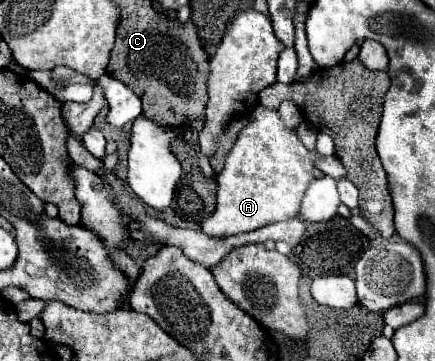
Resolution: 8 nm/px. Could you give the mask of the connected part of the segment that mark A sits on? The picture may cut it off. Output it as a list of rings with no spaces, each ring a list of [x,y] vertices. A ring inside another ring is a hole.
[[[256,107],[250,115],[250,123],[242,129],[234,149],[228,153],[222,173],[216,175],[218,203],[216,211],[202,223],[204,233],[228,237],[296,217],[302,195],[314,179],[312,169],[314,163],[308,149],[294,131],[282,125],[278,111]]]

